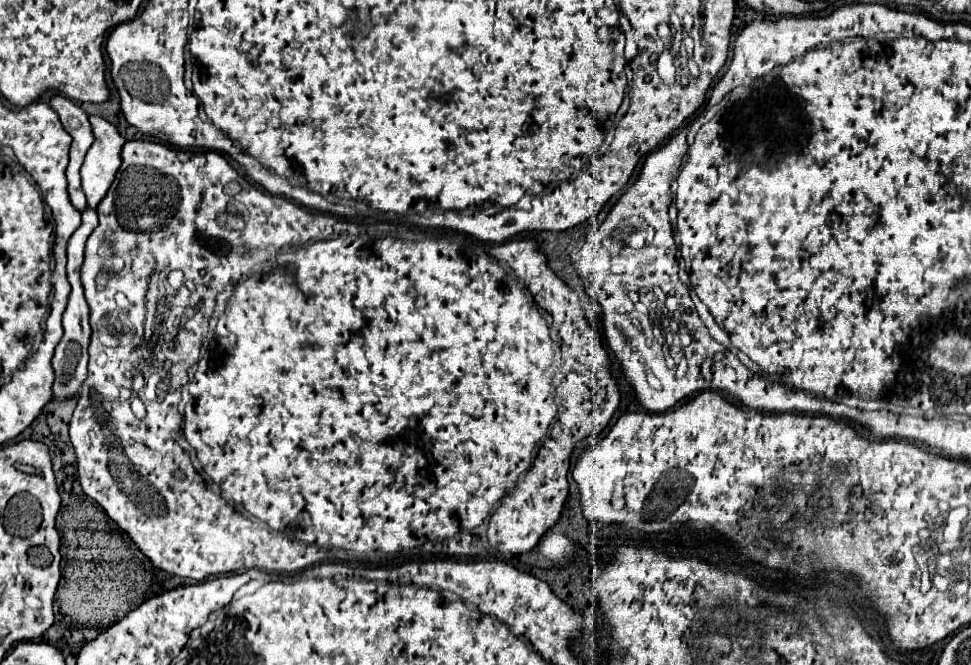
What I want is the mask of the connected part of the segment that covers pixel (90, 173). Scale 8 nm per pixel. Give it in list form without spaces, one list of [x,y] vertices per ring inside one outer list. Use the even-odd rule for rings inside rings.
[[[89,117],[93,125],[95,141],[85,155],[81,177],[83,177],[83,191],[87,195],[87,203],[91,209],[97,209],[101,199],[107,195],[111,181],[121,165],[121,147],[125,139],[119,135],[115,125],[101,117]]]

